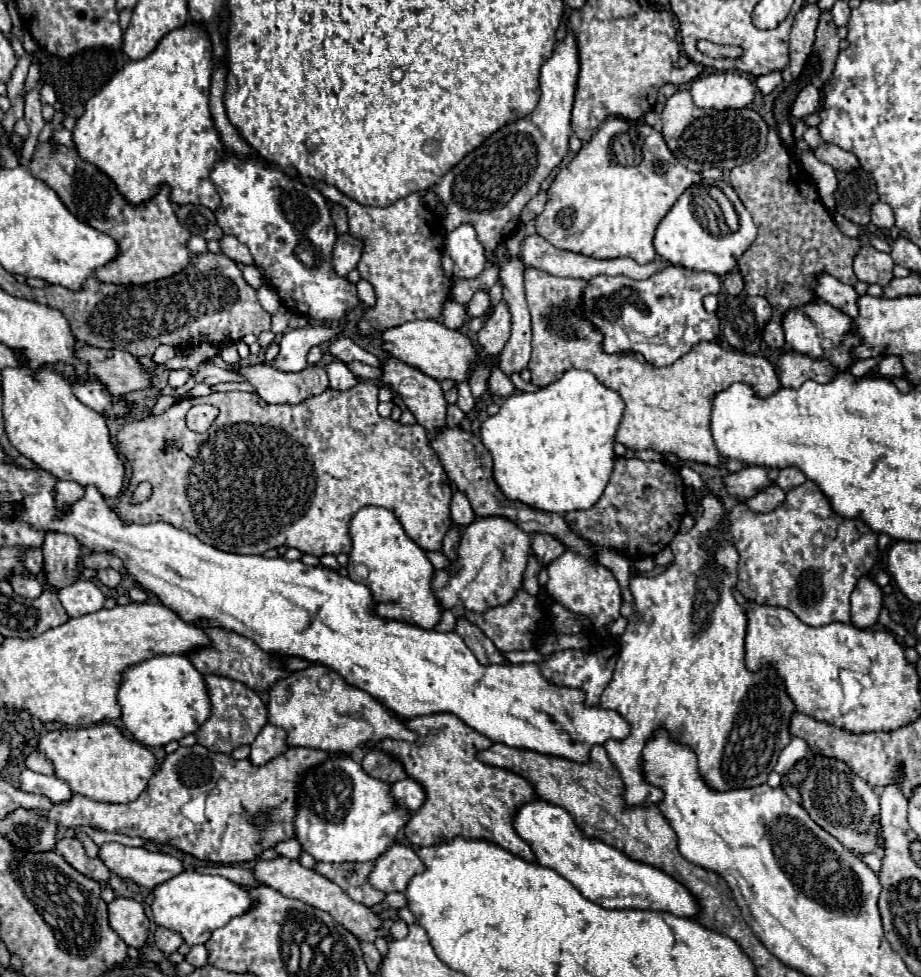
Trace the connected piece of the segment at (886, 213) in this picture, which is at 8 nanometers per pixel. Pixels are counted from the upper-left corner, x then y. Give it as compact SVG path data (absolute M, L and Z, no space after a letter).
M877 202L871 206L871 224L889 230L893 226L893 222L895 222L895 218L893 218L893 210L889 204Z

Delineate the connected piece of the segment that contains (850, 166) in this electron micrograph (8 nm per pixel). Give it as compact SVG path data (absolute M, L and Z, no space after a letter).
M822 143L817 150L815 150L815 156L824 162L829 164L831 168L835 170L843 170L843 172L851 172L855 168L859 168L859 160L855 154L851 152L845 152L841 150L839 146L833 146L833 144Z

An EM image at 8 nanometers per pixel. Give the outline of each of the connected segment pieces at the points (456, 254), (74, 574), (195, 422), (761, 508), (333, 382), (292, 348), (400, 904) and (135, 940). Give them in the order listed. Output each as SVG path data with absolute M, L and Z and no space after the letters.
M461 224L447 234L445 254L449 254L455 262L455 278L475 278L481 274L487 262L483 246L477 240L477 232L471 224Z
M47 532L41 550L43 550L45 582L49 584L49 590L59 592L61 588L77 582L81 546L73 536Z
M193 406L189 412L187 412L187 426L193 430L193 432L205 432L211 422L217 418L219 410L215 406Z
M773 484L767 490L759 492L757 496L749 498L745 504L753 512L773 512L775 508L779 508L779 504L783 504L783 500L785 500L785 492L777 484Z
M331 362L329 366L325 366L325 370L329 372L329 386L333 390L349 390L357 384L357 378L343 362Z
M311 322L303 330L285 332L279 342L277 358L271 362L267 362L267 360L263 360L263 362L281 372L301 372L303 368L307 368L309 348L333 340L337 334L339 334L339 328L335 324Z
M391 892L385 896L385 900L377 906L373 906L373 912L381 912L383 908L405 908L407 906L407 898L401 892Z
M115 898L107 904L109 926L119 934L119 938L133 948L141 948L147 942L149 920L143 904L131 898Z

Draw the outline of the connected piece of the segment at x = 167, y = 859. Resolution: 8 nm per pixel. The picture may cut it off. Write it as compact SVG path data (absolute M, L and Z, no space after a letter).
M117 842L101 844L99 858L113 874L129 878L147 890L153 890L183 870L181 860L175 856L149 852L145 848L129 848Z

